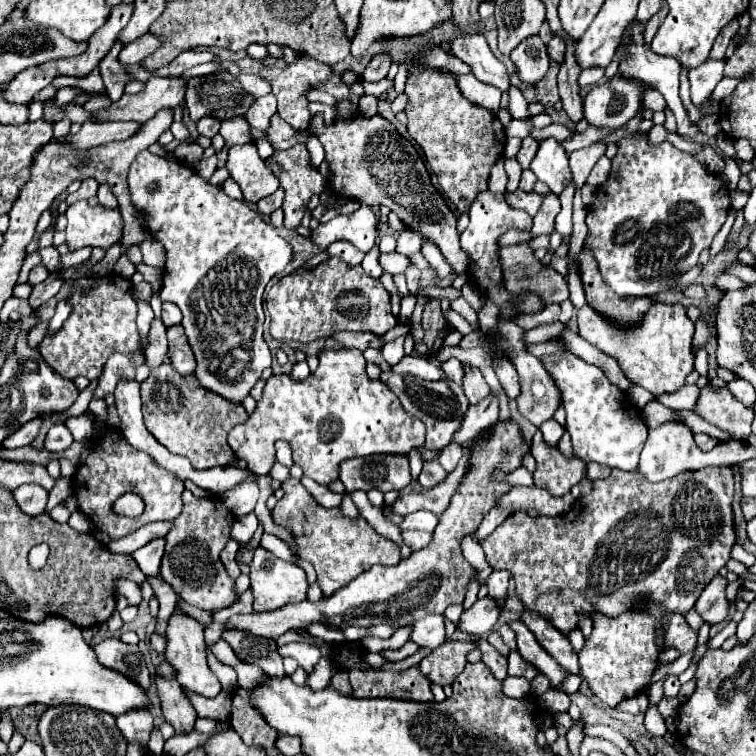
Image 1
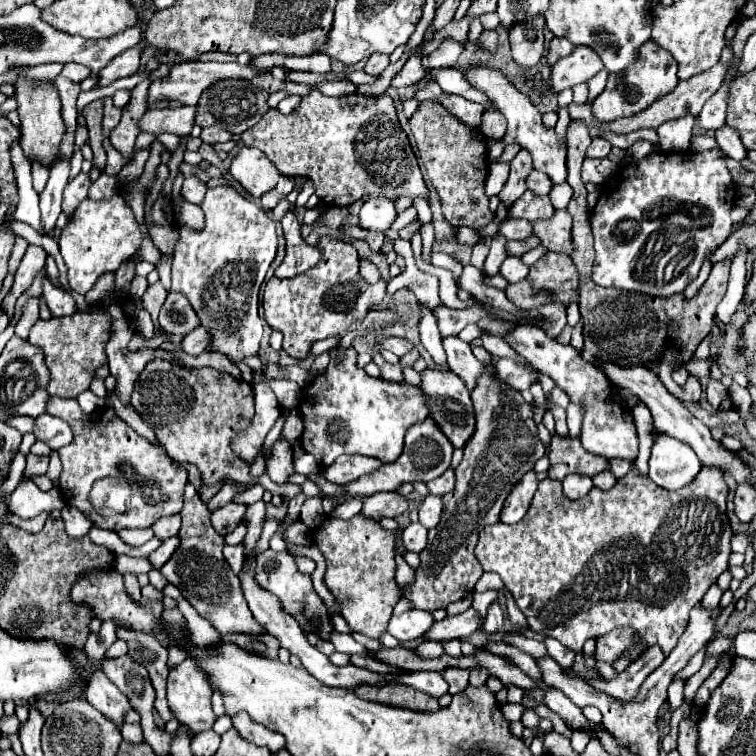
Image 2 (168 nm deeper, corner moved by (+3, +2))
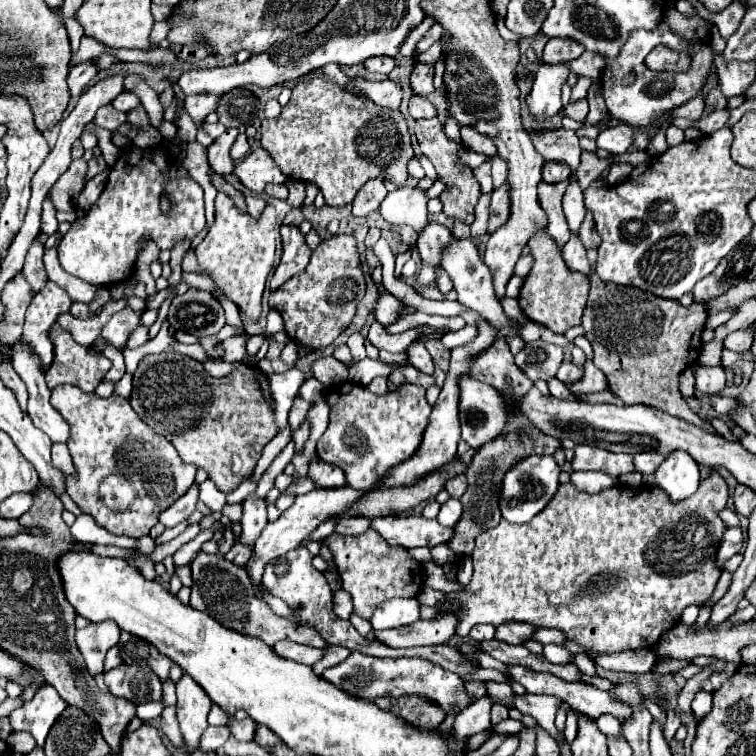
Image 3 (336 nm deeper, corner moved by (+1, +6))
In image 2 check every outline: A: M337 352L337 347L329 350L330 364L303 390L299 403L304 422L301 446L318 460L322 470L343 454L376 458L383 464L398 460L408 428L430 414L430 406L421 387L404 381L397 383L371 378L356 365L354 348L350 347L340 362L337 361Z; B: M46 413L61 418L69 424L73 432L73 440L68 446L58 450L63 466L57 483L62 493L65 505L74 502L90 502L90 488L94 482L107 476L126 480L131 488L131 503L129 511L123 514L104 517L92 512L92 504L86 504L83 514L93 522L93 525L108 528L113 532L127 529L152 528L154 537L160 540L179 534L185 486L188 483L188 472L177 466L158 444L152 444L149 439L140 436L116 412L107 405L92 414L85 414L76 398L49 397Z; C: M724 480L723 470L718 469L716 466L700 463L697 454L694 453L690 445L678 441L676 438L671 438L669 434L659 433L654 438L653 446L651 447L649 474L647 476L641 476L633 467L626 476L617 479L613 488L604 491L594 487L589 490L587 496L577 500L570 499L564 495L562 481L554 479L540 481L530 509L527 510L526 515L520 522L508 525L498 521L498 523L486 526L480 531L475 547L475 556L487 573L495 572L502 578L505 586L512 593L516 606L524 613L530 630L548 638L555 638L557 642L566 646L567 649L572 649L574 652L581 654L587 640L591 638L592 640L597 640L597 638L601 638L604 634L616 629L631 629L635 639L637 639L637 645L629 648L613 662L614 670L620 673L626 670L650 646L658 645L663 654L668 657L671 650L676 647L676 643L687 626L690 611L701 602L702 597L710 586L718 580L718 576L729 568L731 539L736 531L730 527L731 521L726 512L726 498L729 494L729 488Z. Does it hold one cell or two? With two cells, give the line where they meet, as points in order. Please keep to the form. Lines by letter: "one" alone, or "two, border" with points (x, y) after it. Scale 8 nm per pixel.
A: one
B: two, border (178, 513), (171, 513), (160, 517), (150, 526)
C: two, border (703, 465), (691, 481), (675, 490), (657, 485), (646, 476)

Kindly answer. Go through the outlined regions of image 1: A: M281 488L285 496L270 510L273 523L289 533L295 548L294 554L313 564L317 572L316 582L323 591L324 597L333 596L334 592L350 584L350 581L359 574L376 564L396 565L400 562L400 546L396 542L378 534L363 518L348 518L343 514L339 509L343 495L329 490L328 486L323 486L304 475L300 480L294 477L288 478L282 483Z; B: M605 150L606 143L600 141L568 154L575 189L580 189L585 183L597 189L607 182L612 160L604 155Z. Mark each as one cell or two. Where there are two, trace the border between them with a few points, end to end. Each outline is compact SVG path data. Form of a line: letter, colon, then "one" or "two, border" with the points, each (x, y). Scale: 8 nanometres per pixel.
A: two, border (300, 480), (300, 483), (320, 504), (325, 507), (338, 507)
B: two, border (603, 154), (588, 172), (585, 182)

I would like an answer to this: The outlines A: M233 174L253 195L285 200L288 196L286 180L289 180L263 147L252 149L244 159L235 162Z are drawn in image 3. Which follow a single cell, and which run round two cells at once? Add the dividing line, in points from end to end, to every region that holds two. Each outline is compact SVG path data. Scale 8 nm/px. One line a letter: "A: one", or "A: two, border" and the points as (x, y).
A: two, border (284, 183), (269, 183), (264, 188), (264, 195)

